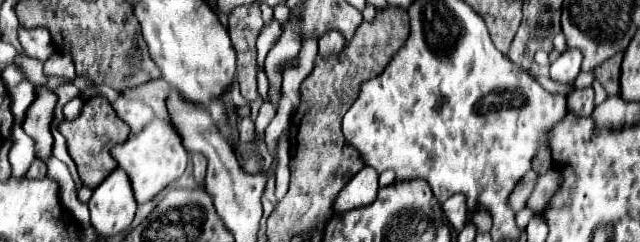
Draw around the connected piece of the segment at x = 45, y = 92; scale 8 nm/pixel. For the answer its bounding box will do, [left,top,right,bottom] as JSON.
[23,87,57,161]

